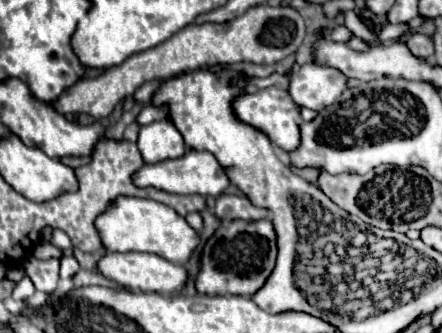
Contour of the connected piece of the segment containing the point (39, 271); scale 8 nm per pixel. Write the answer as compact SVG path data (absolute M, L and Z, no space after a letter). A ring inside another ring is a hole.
M28 256L24 260L24 270L34 282L36 290L42 292L52 292L60 280L60 258L50 258L50 260L36 260L34 256Z

